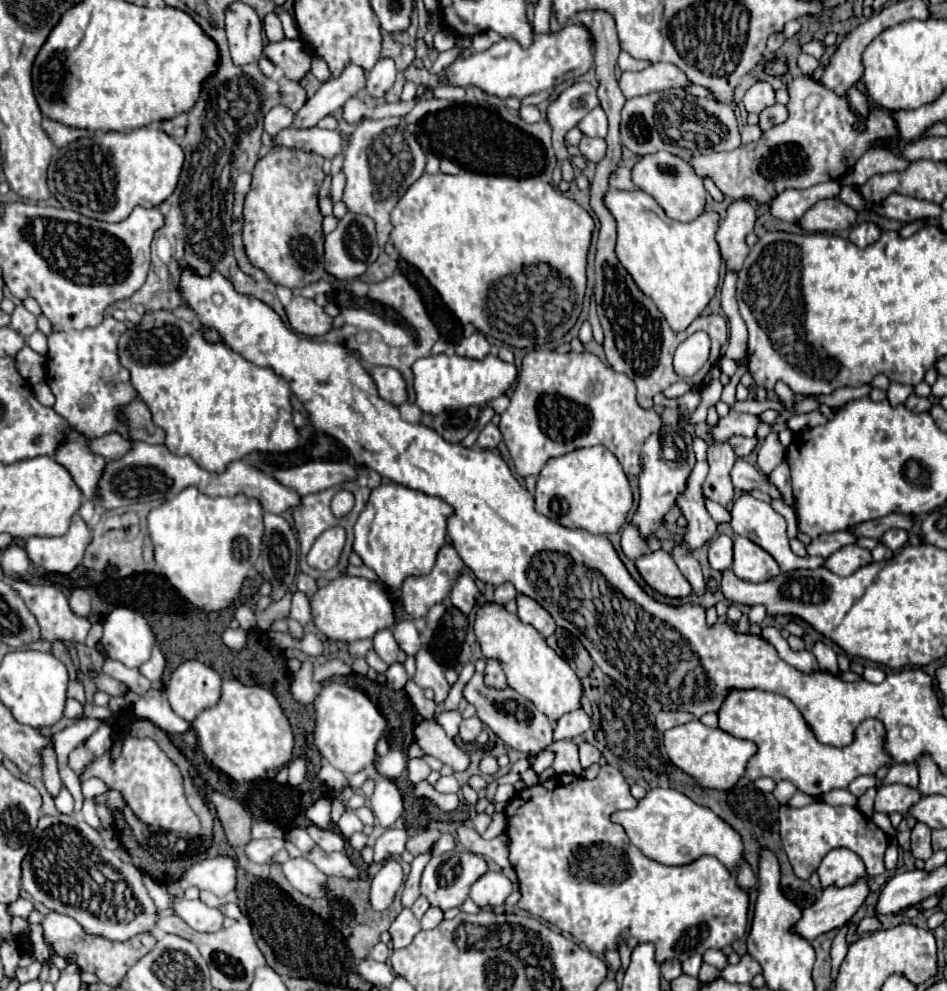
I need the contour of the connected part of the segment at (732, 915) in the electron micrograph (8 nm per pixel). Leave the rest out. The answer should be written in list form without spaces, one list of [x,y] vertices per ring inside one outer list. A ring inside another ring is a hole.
[[[602,765],[594,781],[564,773],[518,791],[504,809],[510,865],[518,875],[522,893],[518,907],[536,919],[556,925],[562,933],[572,933],[572,937],[596,955],[610,949],[616,951],[620,941],[628,943],[630,949],[642,943],[654,943],[658,965],[672,959],[682,963],[694,953],[704,955],[708,949],[722,949],[738,941],[746,933],[748,895],[738,889],[736,877],[710,855],[682,867],[668,867],[648,859],[610,817],[614,811],[634,809],[634,805],[638,801],[632,797],[628,781],[610,765]]]

